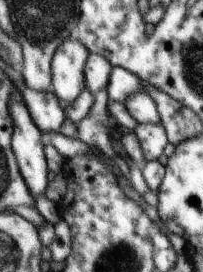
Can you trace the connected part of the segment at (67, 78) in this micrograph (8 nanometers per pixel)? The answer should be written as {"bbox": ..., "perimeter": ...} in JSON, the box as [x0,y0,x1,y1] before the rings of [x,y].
{"bbox":[52,36,90,107],"perimeter":[[[69,36],[64,39],[63,45],[57,50],[52,61],[53,70],[53,91],[62,101],[63,107],[65,102],[75,101],[81,92],[87,87],[86,83],[86,66],[90,56],[90,49],[82,44],[77,36]]]}

